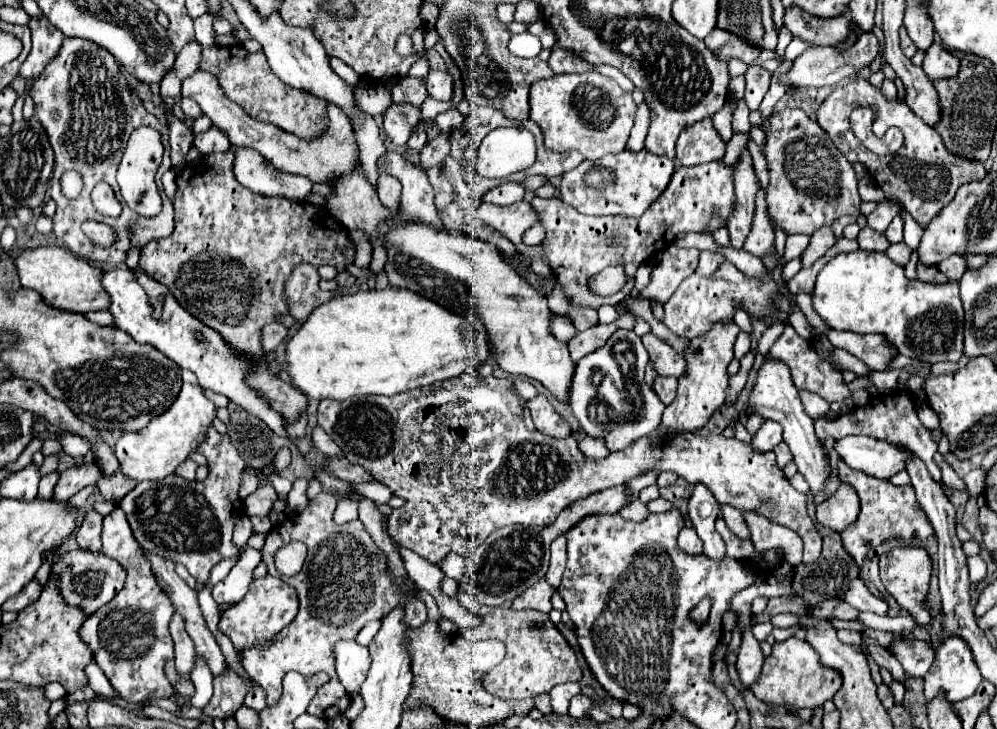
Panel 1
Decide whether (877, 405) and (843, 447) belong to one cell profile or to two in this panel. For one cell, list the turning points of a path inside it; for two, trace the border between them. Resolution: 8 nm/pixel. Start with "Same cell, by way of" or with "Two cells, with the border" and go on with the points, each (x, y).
Two cells, with the border (836, 441), (849, 435), (866, 435), (878, 440), (892, 441), (892, 444), (902, 444), (912, 454)

